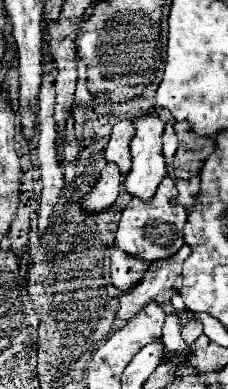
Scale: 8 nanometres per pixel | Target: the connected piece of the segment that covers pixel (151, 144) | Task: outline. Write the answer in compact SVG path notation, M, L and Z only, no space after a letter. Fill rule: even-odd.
M158 115L134 119L136 135L130 141L132 169L126 175L126 191L144 203L152 201L162 177L166 177L166 159L162 155L164 121Z

